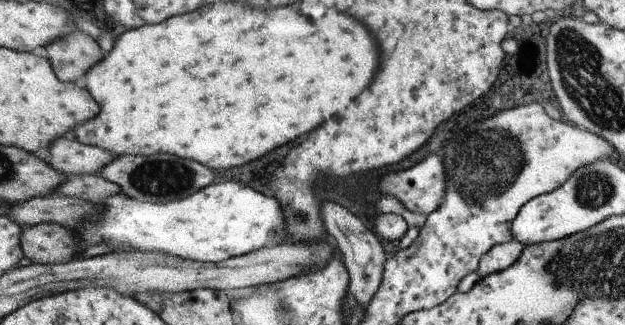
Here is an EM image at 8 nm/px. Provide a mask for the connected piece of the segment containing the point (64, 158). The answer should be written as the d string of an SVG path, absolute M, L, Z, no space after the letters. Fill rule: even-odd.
M74 135L56 139L43 156L46 162L59 173L66 176L98 175L116 158L113 152L97 146L80 144Z

